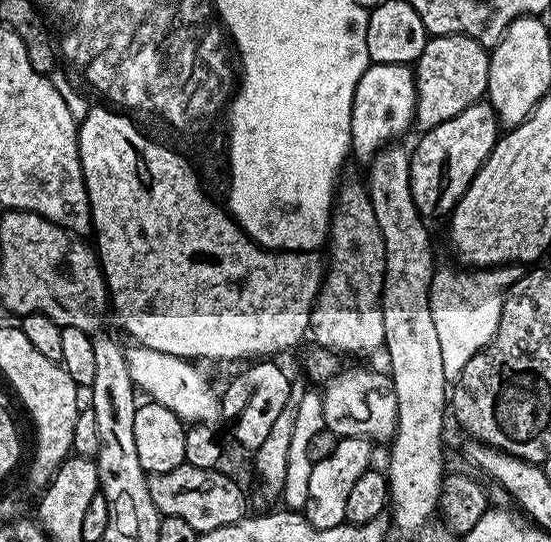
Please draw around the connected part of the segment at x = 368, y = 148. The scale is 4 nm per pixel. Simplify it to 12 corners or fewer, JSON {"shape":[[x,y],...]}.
{"shape":[[371,63],[353,91],[351,153],[370,163],[412,128],[415,70]]}

